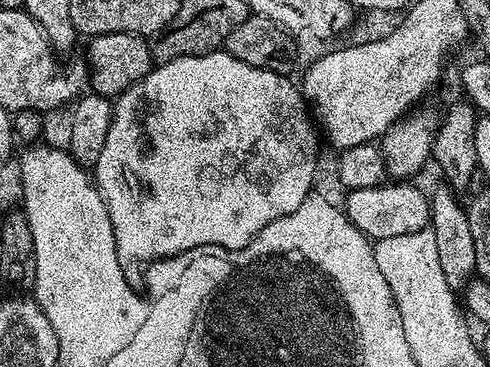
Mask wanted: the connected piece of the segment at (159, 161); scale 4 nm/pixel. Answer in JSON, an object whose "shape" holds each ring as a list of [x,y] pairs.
{"shape":[[[220,48],[209,54],[194,54],[160,62],[141,81],[114,99],[113,120],[109,124],[105,148],[101,148],[101,156],[97,156],[97,164],[93,168],[93,184],[107,205],[107,220],[113,224],[117,248],[115,257],[124,267],[131,268],[138,262],[154,264],[160,260],[169,260],[175,254],[198,246],[224,246],[226,250],[240,250],[259,235],[261,228],[273,224],[273,220],[281,216],[289,216],[289,212],[296,210],[301,205],[301,200],[312,193],[315,169],[319,166],[320,135],[300,87],[296,83],[294,86],[291,80],[290,77],[275,74],[272,70],[245,64],[245,60],[237,60],[226,49]]]}

